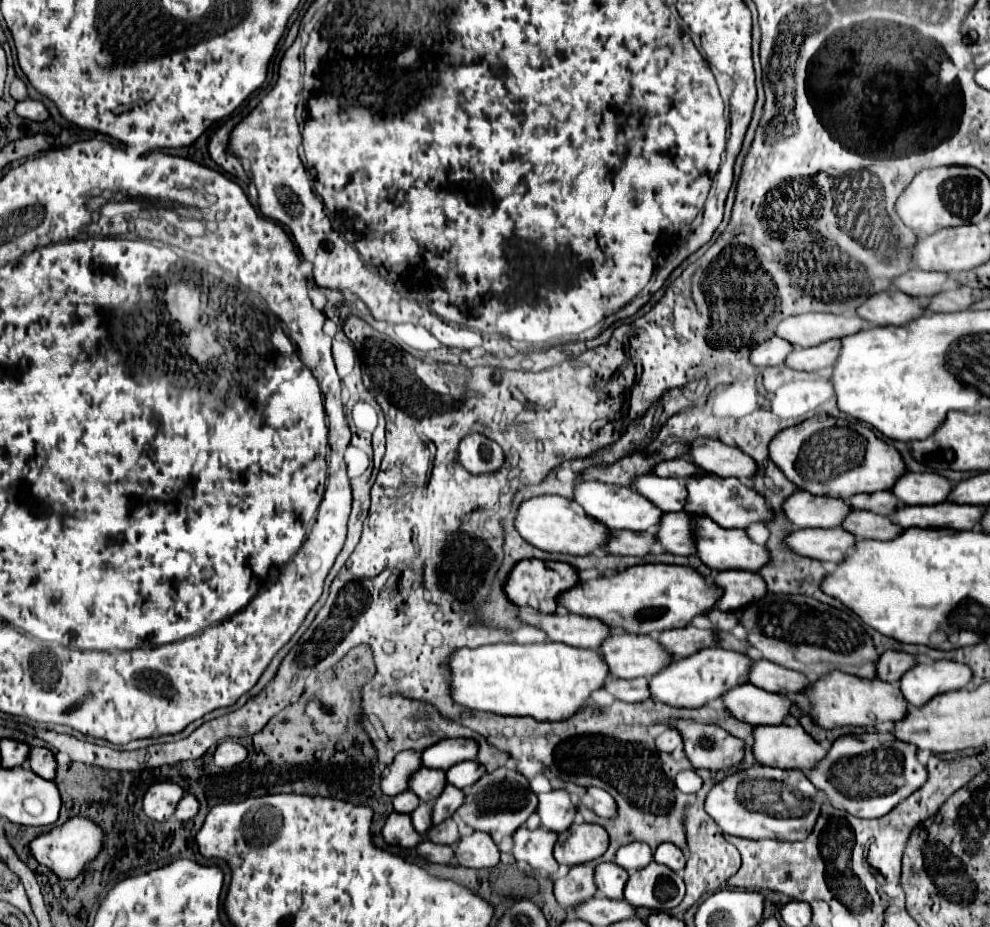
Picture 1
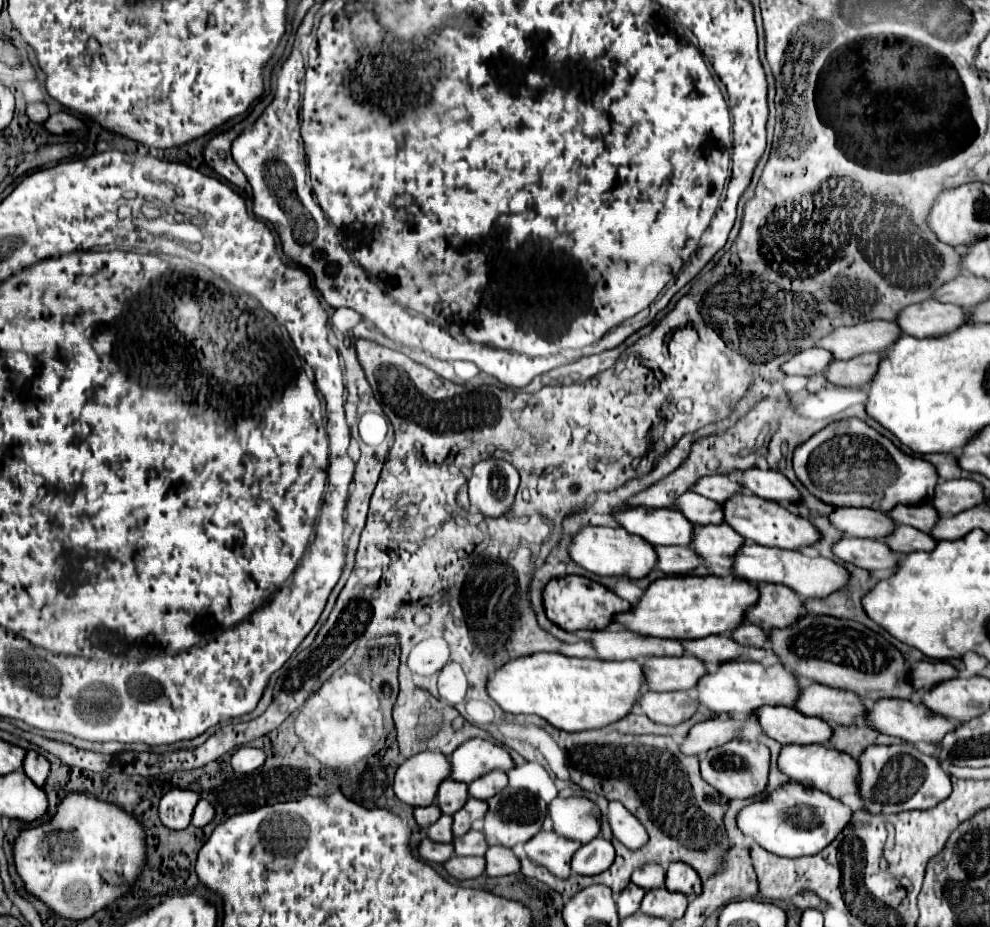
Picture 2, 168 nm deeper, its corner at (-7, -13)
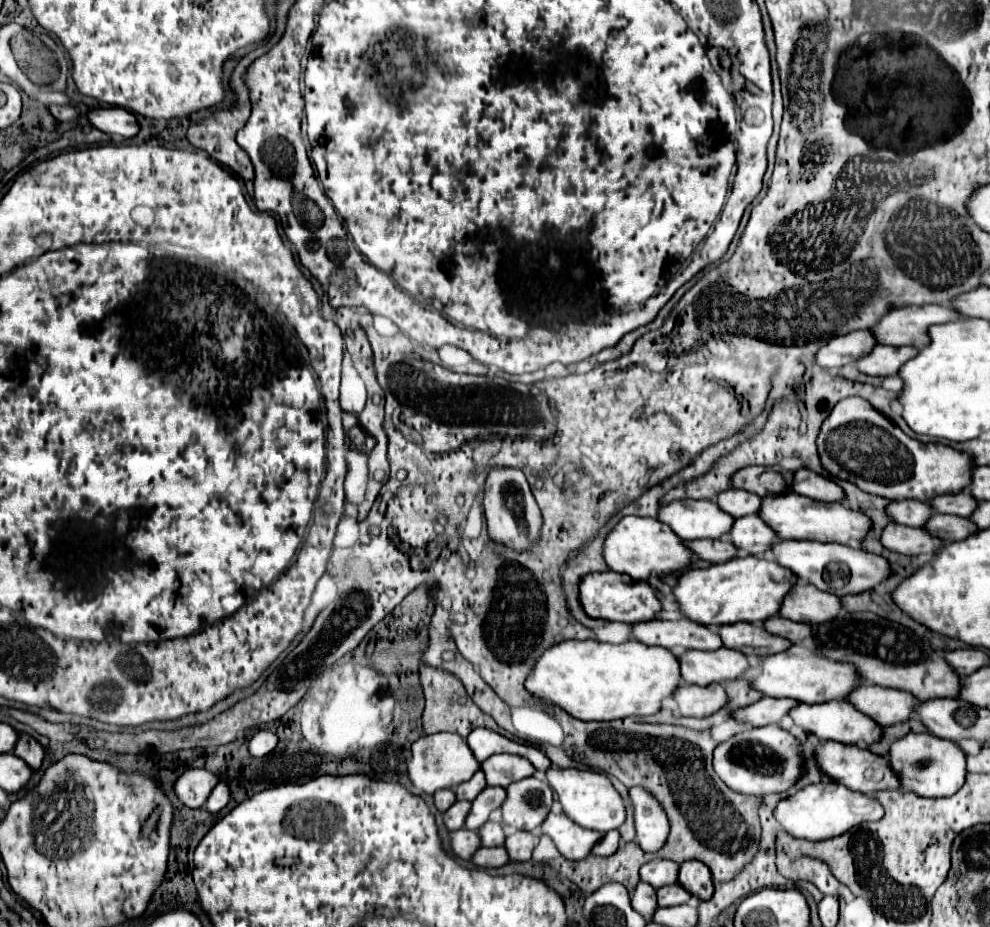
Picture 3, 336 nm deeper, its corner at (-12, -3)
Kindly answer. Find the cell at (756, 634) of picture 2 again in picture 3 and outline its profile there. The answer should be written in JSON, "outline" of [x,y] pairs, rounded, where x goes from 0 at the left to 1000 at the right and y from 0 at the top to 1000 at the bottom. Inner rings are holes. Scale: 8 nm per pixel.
{"outline":[[[786,665],[772,669],[770,675],[776,684],[786,684],[786,686],[798,690],[800,695],[810,693],[812,688],[820,686],[820,675],[810,673],[810,671],[802,671],[802,669],[794,669],[794,667],[786,667]]]}

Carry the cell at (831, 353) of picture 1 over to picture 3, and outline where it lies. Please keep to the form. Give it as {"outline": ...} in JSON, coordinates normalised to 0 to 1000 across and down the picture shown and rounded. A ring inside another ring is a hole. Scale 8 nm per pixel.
{"outline":[[[883,373],[875,384],[865,391],[865,397],[877,406],[903,406],[905,399],[925,382],[921,373]]]}

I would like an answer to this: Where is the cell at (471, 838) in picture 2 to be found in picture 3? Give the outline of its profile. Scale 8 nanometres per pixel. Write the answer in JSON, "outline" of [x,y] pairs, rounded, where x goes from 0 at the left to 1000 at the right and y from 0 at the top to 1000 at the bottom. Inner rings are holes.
{"outline":[[[493,885],[485,895],[483,895],[487,913],[507,913],[509,910],[509,898],[503,887]]]}

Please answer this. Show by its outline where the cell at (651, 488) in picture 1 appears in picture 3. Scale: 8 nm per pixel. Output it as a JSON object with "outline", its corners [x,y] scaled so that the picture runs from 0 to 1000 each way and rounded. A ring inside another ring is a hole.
{"outline":[[[741,526],[729,529],[727,533],[723,533],[721,542],[727,546],[729,552],[741,559],[764,554],[764,550],[768,548],[768,535],[756,533],[754,529],[741,529]]]}

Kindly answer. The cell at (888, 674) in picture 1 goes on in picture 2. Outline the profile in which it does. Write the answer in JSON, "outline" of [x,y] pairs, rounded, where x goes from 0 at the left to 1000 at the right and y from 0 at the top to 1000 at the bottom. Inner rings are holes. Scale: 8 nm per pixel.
{"outline":[[[928,714],[920,718],[920,736],[926,744],[938,744],[951,734],[967,731],[969,723],[959,714]]]}

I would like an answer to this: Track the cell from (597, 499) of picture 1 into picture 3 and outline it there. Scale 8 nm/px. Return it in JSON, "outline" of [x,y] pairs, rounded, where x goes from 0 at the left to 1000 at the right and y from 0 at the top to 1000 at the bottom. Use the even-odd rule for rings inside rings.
{"outline":[[[699,537],[667,544],[663,561],[675,565],[679,574],[691,583],[731,580],[731,572],[741,563],[741,559],[737,554],[729,554],[721,542]]]}

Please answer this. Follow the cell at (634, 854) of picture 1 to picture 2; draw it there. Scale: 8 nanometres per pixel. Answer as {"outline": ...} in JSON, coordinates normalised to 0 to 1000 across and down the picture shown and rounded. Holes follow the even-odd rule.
{"outline":[[[652,932],[649,936],[643,936],[639,941],[637,951],[652,958],[652,960],[668,958],[672,951],[672,939],[668,934],[662,934],[662,932]]]}

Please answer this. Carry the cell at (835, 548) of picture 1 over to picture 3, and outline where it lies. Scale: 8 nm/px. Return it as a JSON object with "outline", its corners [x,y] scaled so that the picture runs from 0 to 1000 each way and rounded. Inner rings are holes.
{"outline":[[[897,565],[891,572],[889,587],[899,595],[907,595],[913,600],[936,599],[941,603],[952,585],[949,583],[941,585],[941,580],[937,580],[937,576],[933,576],[933,570],[917,570],[917,567],[909,567],[909,565]]]}

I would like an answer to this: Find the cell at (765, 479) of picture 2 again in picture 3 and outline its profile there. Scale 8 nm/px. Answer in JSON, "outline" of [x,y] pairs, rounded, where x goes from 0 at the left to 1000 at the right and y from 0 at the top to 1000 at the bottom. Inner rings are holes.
{"outline":[[[808,505],[800,511],[798,529],[810,535],[816,535],[820,539],[830,539],[830,542],[848,542],[853,537],[851,526],[842,518],[826,513],[814,505]]]}

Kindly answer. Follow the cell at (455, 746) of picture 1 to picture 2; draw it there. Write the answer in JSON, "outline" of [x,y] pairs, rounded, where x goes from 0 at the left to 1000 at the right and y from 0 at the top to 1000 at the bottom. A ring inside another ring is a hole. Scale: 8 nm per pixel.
{"outline":[[[476,796],[468,800],[458,813],[456,813],[456,826],[458,826],[458,841],[476,846],[484,837],[504,828],[504,831],[518,831],[520,822],[514,816],[514,811],[496,798],[488,796]]]}

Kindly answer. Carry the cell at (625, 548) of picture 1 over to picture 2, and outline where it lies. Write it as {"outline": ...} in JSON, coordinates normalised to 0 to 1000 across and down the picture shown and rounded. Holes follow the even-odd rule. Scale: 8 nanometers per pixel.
{"outline":[[[664,589],[662,593],[666,600],[664,613],[670,615],[672,619],[696,619],[704,611],[710,608],[710,604],[706,604],[706,600],[702,600],[702,595],[698,595],[698,591]]]}

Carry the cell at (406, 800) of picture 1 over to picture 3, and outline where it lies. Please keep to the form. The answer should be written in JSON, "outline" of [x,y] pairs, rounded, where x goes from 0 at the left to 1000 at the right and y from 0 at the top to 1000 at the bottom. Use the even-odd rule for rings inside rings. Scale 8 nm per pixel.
{"outline":[[[444,852],[438,857],[438,867],[444,876],[451,876],[459,865],[461,865],[461,859],[457,852]]]}

